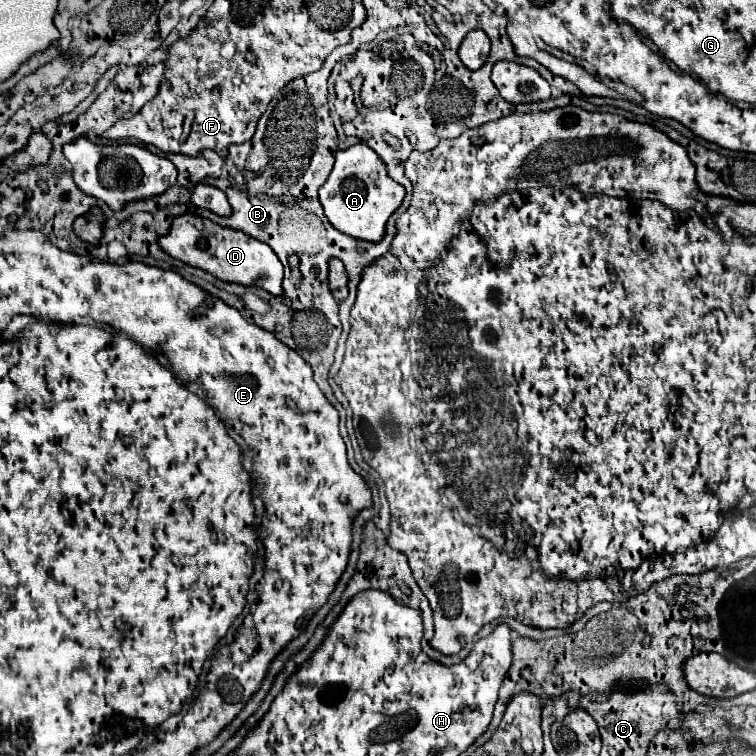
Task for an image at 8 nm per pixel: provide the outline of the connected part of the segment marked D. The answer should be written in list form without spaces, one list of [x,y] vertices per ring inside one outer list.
[[[186,213],[174,219],[170,233],[158,239],[158,245],[162,247],[164,253],[170,257],[198,267],[216,279],[224,283],[238,283],[244,287],[260,287],[266,289],[272,295],[282,295],[282,263],[276,257],[276,253],[262,241],[230,229],[230,227],[220,227],[208,219],[202,219],[198,215]]]

